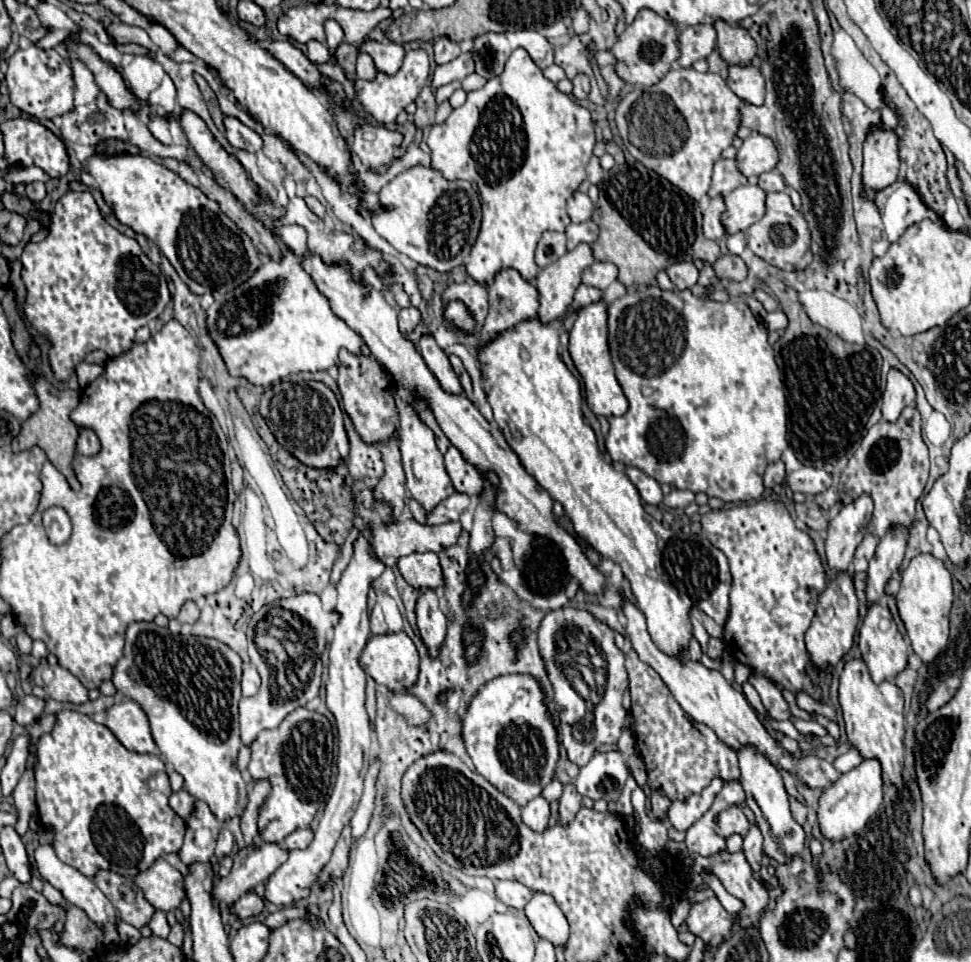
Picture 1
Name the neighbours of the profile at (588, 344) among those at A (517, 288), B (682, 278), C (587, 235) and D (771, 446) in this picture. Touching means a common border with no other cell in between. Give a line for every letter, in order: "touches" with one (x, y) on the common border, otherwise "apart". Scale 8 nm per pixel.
A: apart
B: apart
C: apart
D: touches (619, 384)

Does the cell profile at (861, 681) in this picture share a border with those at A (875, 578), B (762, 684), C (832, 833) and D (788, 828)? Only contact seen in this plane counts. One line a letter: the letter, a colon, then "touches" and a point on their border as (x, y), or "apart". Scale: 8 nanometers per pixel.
A: apart
B: apart
C: touches (881, 769)
D: apart

